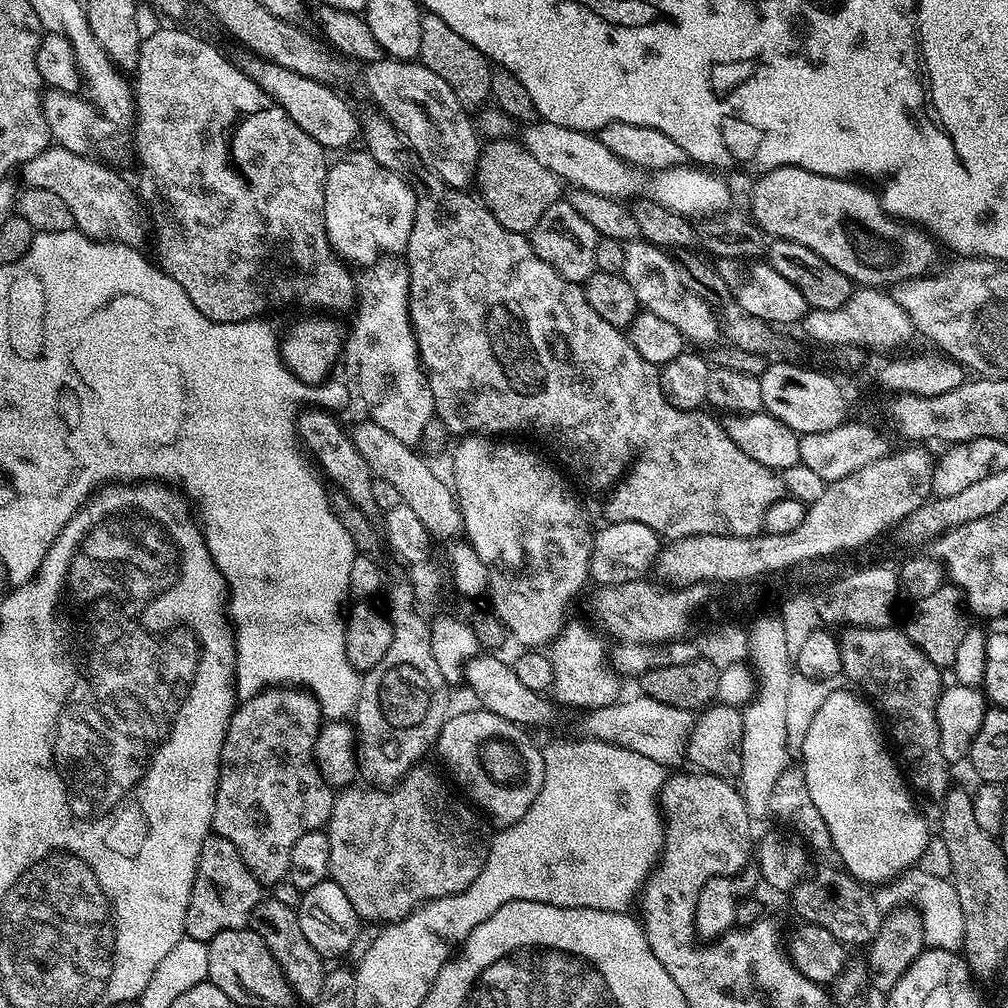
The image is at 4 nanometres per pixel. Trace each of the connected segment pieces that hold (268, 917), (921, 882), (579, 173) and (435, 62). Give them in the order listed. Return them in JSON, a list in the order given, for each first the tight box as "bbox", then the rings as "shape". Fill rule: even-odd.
[{"bbox":[250,898,326,1002],"shape":[[[261,898],[252,911],[250,928],[261,936],[262,941],[266,942],[270,954],[279,962],[286,982],[292,987],[293,993],[299,999],[301,996],[305,1002],[316,1000],[322,990],[326,965],[322,957],[314,950],[314,946],[310,946],[306,934],[302,934],[297,909],[285,906],[284,903],[274,898]]]},{"bbox":[874,866,963,952],"shape":[[[913,866],[894,879],[879,885],[874,895],[876,904],[884,914],[901,906],[915,906],[922,918],[922,928],[925,931],[924,943],[928,948],[951,952],[960,952],[963,949],[962,906],[958,902],[958,890],[954,890],[951,879],[934,877]]]},{"bbox":[522,119,633,200],"shape":[[[542,119],[529,123],[523,130],[525,130],[522,137],[524,148],[541,166],[546,166],[546,170],[562,178],[565,185],[572,184],[568,186],[575,189],[585,188],[588,192],[608,196],[612,200],[620,200],[627,194],[628,187],[632,184],[631,174],[633,175],[629,165],[614,154],[610,154],[610,150],[606,150],[606,146],[602,146],[595,135],[551,124],[550,121]]]},{"bbox":[418,11,494,109],"shape":[[[425,11],[420,21],[422,46],[418,57],[419,63],[434,70],[434,74],[438,74],[438,78],[442,78],[446,86],[450,86],[453,97],[461,105],[472,109],[478,107],[484,99],[487,101],[492,94],[491,76],[494,69],[488,57],[482,55],[470,42],[466,42],[462,34],[454,34],[454,30],[450,30],[450,26],[446,26],[446,22],[442,22],[442,18],[438,18],[432,12]]]}]

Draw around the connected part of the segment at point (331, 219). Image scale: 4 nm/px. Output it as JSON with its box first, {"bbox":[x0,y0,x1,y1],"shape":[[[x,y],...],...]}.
{"bbox":[324,152,416,266],"shape":[[[351,152],[344,154],[349,156],[342,157],[328,169],[324,183],[324,221],[328,241],[337,256],[349,265],[367,266],[375,264],[382,254],[400,254],[407,249],[410,230],[414,226],[416,195],[397,172],[386,170],[386,166],[378,166],[378,162],[374,162],[367,152]]]}

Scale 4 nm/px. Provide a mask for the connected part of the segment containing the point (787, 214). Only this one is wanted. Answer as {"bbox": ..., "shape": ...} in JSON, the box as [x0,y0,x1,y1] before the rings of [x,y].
{"bbox":[750,166,937,290],"shape":[[[791,166],[765,172],[757,180],[750,214],[761,232],[810,246],[857,285],[884,290],[931,269],[937,245],[923,231],[889,216],[881,197],[863,183]]]}

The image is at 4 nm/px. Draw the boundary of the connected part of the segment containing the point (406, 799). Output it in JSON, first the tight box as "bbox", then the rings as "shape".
{"bbox":[326,766,490,926],"shape":[[[417,766],[412,768],[395,786],[389,788],[384,786],[363,786],[364,788],[349,786],[333,799],[332,813],[326,825],[326,831],[330,838],[328,874],[335,884],[342,886],[342,894],[346,894],[346,898],[350,898],[350,906],[354,906],[356,915],[360,917],[361,921],[377,920],[377,925],[380,926],[397,924],[400,920],[405,920],[421,905],[427,904],[429,900],[437,900],[443,896],[453,896],[459,892],[465,892],[470,886],[470,882],[474,882],[474,878],[478,878],[478,874],[486,862],[490,836],[489,833],[484,833],[483,822],[475,816],[477,813],[459,795],[456,797],[430,769],[424,767]]]}

